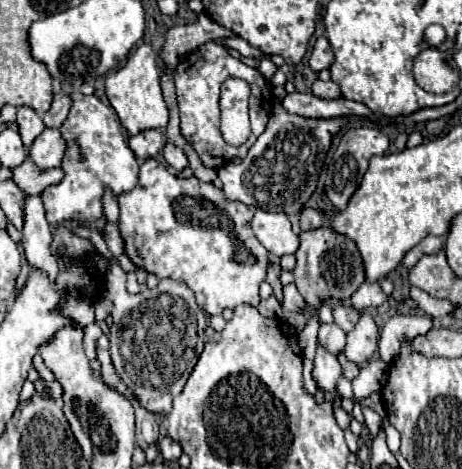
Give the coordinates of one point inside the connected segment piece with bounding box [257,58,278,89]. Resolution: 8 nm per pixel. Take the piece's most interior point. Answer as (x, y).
(266, 68)

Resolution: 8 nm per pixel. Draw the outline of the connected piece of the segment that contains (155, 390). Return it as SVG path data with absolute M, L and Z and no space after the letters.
M111 261L103 295L113 301L111 327L111 359L125 385L139 397L141 405L151 413L169 413L175 393L181 393L201 351L203 339L197 333L197 301L193 291L181 279L163 279L155 289L129 295L121 267Z

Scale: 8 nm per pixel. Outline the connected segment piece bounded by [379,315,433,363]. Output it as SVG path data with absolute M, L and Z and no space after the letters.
M399 315L399 317L391 317L385 327L381 329L381 337L379 337L379 359L385 363L393 363L399 357L399 347L401 341L407 337L417 337L417 335L425 335L429 333L433 327L431 319L427 315L423 317L407 317L407 315Z

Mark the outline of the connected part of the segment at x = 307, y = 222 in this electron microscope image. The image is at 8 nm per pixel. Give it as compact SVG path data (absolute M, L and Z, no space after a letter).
M303 209L301 211L301 229L309 231L309 229L319 229L323 227L325 217L319 209Z

